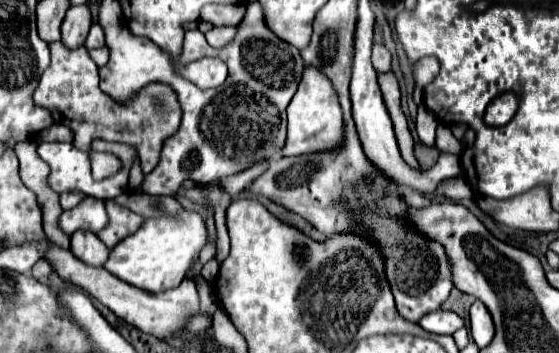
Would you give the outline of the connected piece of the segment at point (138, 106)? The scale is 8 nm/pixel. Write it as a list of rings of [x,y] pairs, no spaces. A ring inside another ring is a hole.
[[[53,42],[49,44],[51,50],[51,66],[43,72],[39,86],[33,92],[33,100],[37,106],[43,106],[51,112],[53,120],[57,120],[57,124],[67,124],[71,128],[71,132],[75,132],[73,136],[73,144],[79,150],[87,150],[91,148],[91,140],[93,138],[105,138],[105,140],[123,140],[133,144],[139,150],[139,158],[141,158],[141,170],[145,175],[154,170],[160,160],[161,148],[165,144],[167,138],[171,138],[181,124],[181,104],[177,100],[177,94],[171,86],[167,84],[147,84],[141,88],[141,92],[135,94],[135,98],[129,98],[125,102],[117,102],[111,96],[107,96],[105,92],[99,90],[99,76],[97,76],[97,68],[95,62],[89,58],[85,48],[77,48],[77,50],[67,50],[61,42]]]

